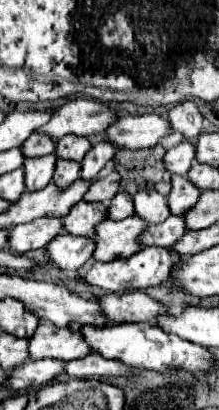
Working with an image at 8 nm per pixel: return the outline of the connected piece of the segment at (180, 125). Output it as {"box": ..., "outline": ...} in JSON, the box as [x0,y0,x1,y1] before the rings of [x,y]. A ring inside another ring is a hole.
{"box":[169,101,203,141],"outline":[[[183,101],[169,111],[169,121],[175,127],[175,131],[187,137],[187,141],[195,141],[195,137],[201,131],[203,117],[193,101]]]}

